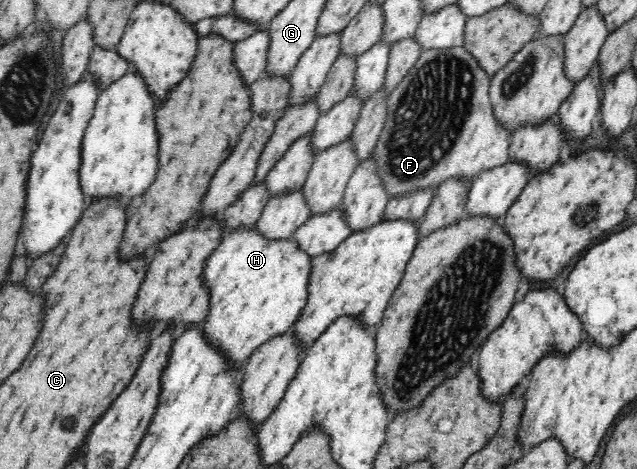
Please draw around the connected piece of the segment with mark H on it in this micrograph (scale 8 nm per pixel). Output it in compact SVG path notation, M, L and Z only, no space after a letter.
M251 229L226 233L206 258L202 281L208 289L208 314L202 322L204 341L228 363L228 371L244 368L249 356L269 340L292 330L308 298L311 260L292 239L266 239Z

